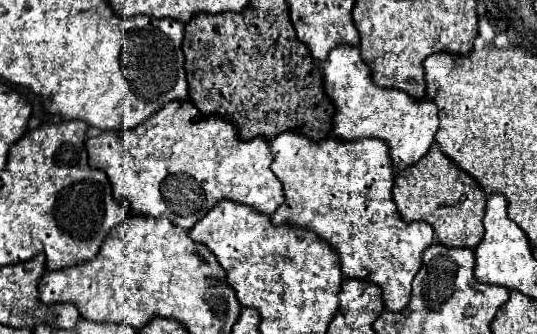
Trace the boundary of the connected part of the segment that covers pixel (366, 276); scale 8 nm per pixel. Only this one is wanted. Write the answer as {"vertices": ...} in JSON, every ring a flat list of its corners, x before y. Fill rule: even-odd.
{"vertices":[[283,132,271,144,273,164,271,170,283,184,285,202,271,216,273,226,301,226,313,230,323,242,327,242,341,260,341,272,345,278,367,280,383,290,385,310,403,310,409,302,411,280,421,268,423,252,433,244,433,228,427,222,403,222,391,196,393,166,389,148,377,138,361,138,343,142,337,138,325,138,323,142,307,140,297,132]]}

